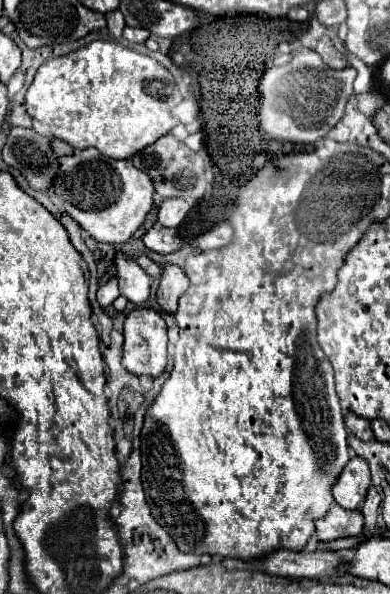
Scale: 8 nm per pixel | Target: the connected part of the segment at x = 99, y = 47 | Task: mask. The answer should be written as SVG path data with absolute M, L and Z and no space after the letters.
M93 41L65 57L45 61L27 89L25 105L33 119L45 123L53 137L63 139L73 149L95 147L107 157L129 159L149 143L155 143L159 137L167 135L179 123L179 119L173 115L173 109L177 103L181 103L181 99L183 97L171 73L153 57L141 55L111 41Z

